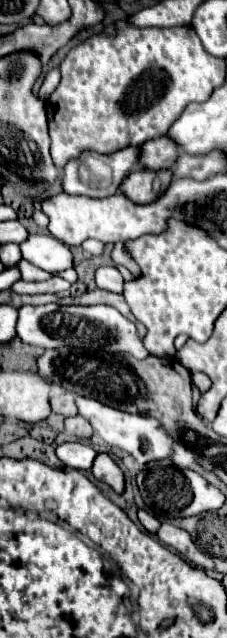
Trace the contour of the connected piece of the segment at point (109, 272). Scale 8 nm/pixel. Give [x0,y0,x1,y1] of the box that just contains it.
[96,266,124,294]

